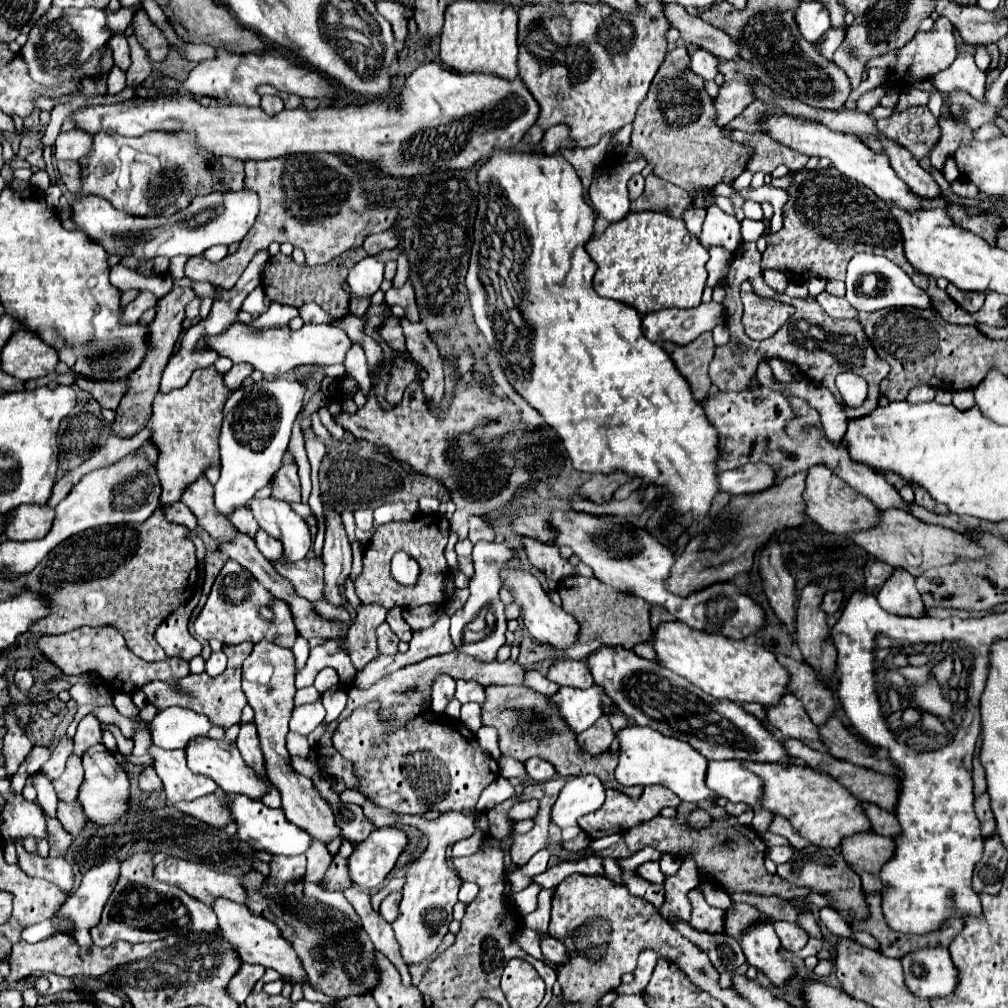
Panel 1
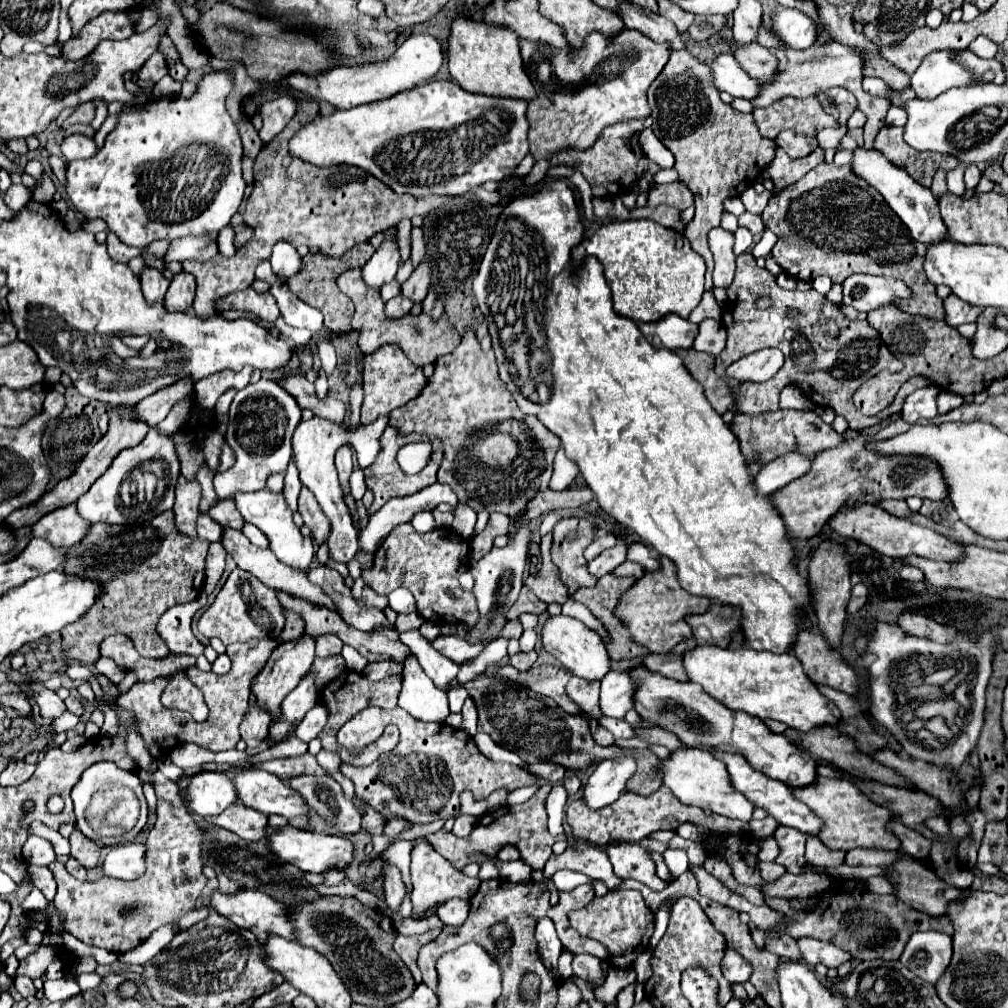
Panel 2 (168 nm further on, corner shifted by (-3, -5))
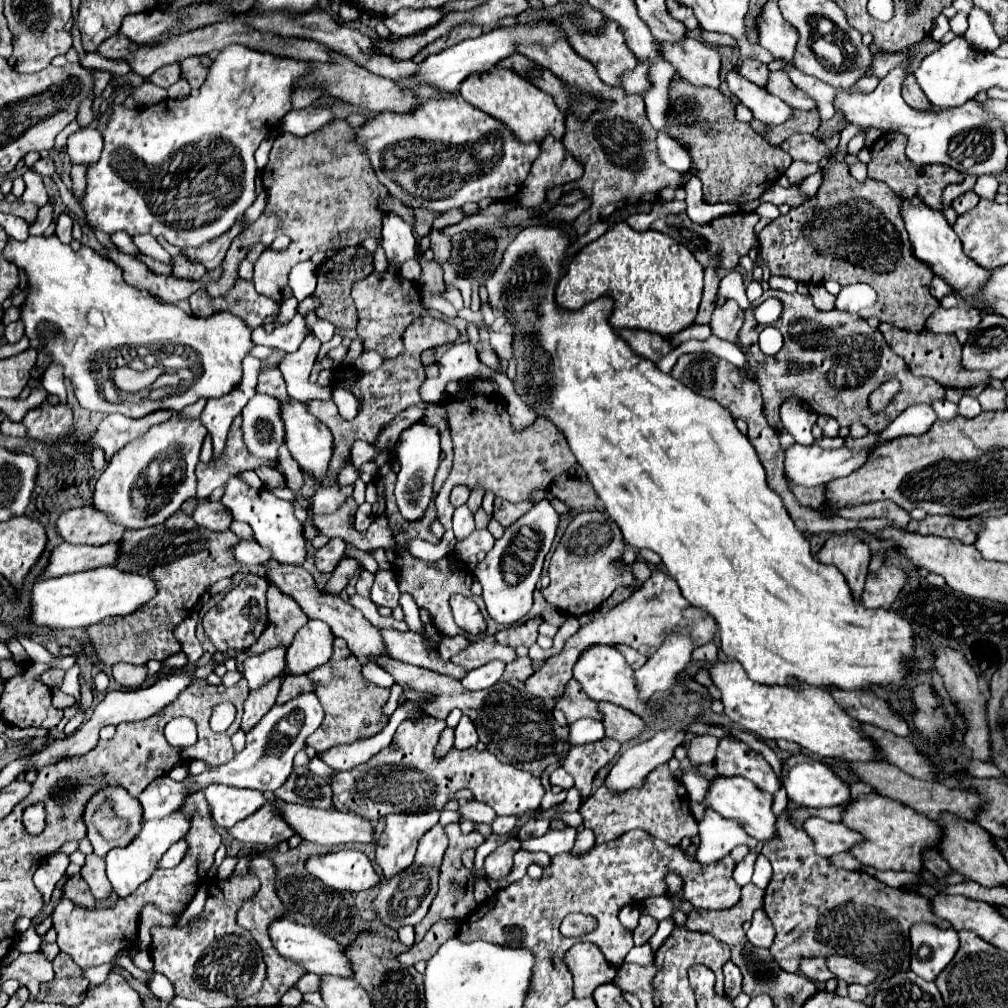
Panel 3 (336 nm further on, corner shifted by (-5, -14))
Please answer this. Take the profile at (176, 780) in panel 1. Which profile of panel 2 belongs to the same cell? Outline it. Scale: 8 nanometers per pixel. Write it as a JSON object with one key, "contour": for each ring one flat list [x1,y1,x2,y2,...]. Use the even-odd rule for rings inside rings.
{"contour":[[199,773,189,779,189,787,185,789,189,793,189,809,201,817,211,817,223,813,229,805,237,803,237,791,231,779,225,773]]}

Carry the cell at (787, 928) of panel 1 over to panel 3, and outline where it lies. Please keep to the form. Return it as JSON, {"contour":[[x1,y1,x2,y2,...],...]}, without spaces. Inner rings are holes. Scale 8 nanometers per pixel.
{"contour":[[833,954,833,956,827,956,825,960,827,960,827,968,835,974,835,978,845,980,847,984,855,982,855,984,867,986,867,984,873,982,875,976,877,976,873,970,865,968,863,964,855,962,853,958,847,958,847,956,837,956,837,954]]}

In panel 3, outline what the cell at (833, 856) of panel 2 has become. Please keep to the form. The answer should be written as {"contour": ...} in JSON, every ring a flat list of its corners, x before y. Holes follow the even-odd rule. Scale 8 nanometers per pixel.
{"contour":[[835,854,829,858,831,864,835,868,843,868,843,870,861,870,861,864,857,864,857,860,851,854]]}

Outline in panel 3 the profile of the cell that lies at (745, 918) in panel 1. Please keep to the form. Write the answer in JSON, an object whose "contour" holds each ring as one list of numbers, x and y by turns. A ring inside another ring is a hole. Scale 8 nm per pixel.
{"contour":[[803,958,799,962,799,972,803,972,807,978,811,978,815,982,827,982,829,978,833,978,833,974,827,970,823,958]]}

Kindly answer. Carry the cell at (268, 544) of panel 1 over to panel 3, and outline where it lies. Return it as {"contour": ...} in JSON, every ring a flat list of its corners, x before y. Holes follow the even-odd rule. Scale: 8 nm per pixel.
{"contour":[[233,522,233,524,231,524,231,532,235,532,241,540,255,540,255,538,253,538,253,530,251,530,249,524,245,524,245,522]]}

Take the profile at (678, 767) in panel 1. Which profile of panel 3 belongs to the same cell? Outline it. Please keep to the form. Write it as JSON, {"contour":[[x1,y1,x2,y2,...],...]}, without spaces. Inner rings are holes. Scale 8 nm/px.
{"contour":[[715,776,709,782,707,794,705,794,705,804,715,810,717,814,735,820,741,824,741,828,755,840,769,840,775,836,775,816,771,812,771,804,773,804,773,796,761,792,755,788,755,784,751,784,749,780,741,778,741,776]]}

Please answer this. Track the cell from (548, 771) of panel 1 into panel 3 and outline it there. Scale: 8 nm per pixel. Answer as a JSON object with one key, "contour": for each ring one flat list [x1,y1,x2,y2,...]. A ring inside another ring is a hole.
{"contour":[[563,768,553,770,553,774,549,776,549,782,551,782,551,786,561,786,563,790,569,790,573,786,573,778]]}

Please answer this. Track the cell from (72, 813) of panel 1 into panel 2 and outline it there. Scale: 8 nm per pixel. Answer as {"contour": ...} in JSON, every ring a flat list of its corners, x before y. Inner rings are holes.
{"contour":[[75,831,71,837,71,855,85,867,85,869,93,869,99,863,99,855,101,855,101,847,97,843,93,843,91,839,87,839,85,835,81,835,79,831]]}

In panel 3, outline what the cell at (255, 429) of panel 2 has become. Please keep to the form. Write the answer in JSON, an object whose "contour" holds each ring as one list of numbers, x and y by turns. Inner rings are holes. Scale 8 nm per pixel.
{"contour":[[255,394,241,410,243,442,249,454,277,464,277,452,285,444,281,402,269,394]]}

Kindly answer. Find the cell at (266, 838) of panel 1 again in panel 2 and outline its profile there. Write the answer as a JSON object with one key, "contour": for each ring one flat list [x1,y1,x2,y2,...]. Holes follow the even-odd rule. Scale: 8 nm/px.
{"contour":[[267,827,267,837,265,837,273,849,273,853,299,867,305,873,325,873,331,869,339,869,343,871,345,867,351,865,353,861,353,853,355,847,347,837,339,837,339,835,325,835,325,833,309,833,309,831,299,831,295,827,283,827,283,831,275,831,271,827]]}

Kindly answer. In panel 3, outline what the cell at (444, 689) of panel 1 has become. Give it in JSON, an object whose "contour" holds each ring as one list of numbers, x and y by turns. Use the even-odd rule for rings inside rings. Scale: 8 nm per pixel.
{"contour":[[403,594,401,600,399,600,399,604,401,604,401,608,403,608,405,624,409,626,409,630,415,632,415,634,419,634,419,636,423,638,423,642,429,644,431,650,435,650,437,646,435,646,435,642,433,642,431,638,427,638,427,634,425,634,425,624,423,624,421,618,419,618,419,608,417,608,417,604,413,602,413,598,411,598,409,594]]}

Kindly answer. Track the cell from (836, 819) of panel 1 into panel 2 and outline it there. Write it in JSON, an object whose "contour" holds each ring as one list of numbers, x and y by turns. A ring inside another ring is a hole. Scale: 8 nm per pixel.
{"contour":[[817,777,815,785,803,787,803,789,793,789,795,797,803,801,807,807,811,807,823,821,825,827,819,833,819,839,829,847,829,849,855,849,855,847,867,847,867,849,885,849,885,851,897,851,899,849,899,839,887,831,887,823,895,819,891,811,885,807,873,803,863,791,853,785,849,779,829,779,829,777]]}

